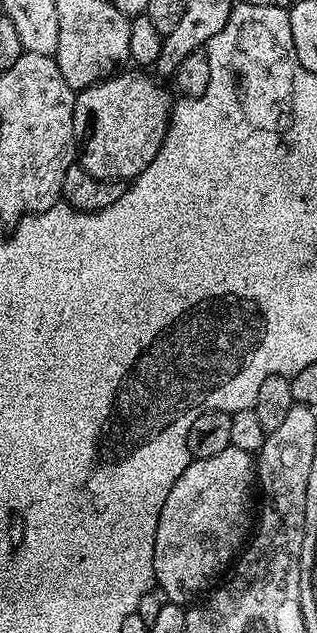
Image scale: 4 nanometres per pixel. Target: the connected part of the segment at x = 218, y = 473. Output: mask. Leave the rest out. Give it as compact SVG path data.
M234 448L220 451L220 455L191 460L184 475L176 479L172 491L168 491L168 499L164 499L164 507L160 511L160 519L154 536L154 580L161 596L167 602L180 606L193 602L197 598L194 596L213 577L221 578L231 568L232 562L247 544L248 534L252 529L250 496L253 493L255 496L255 458L249 453Z

